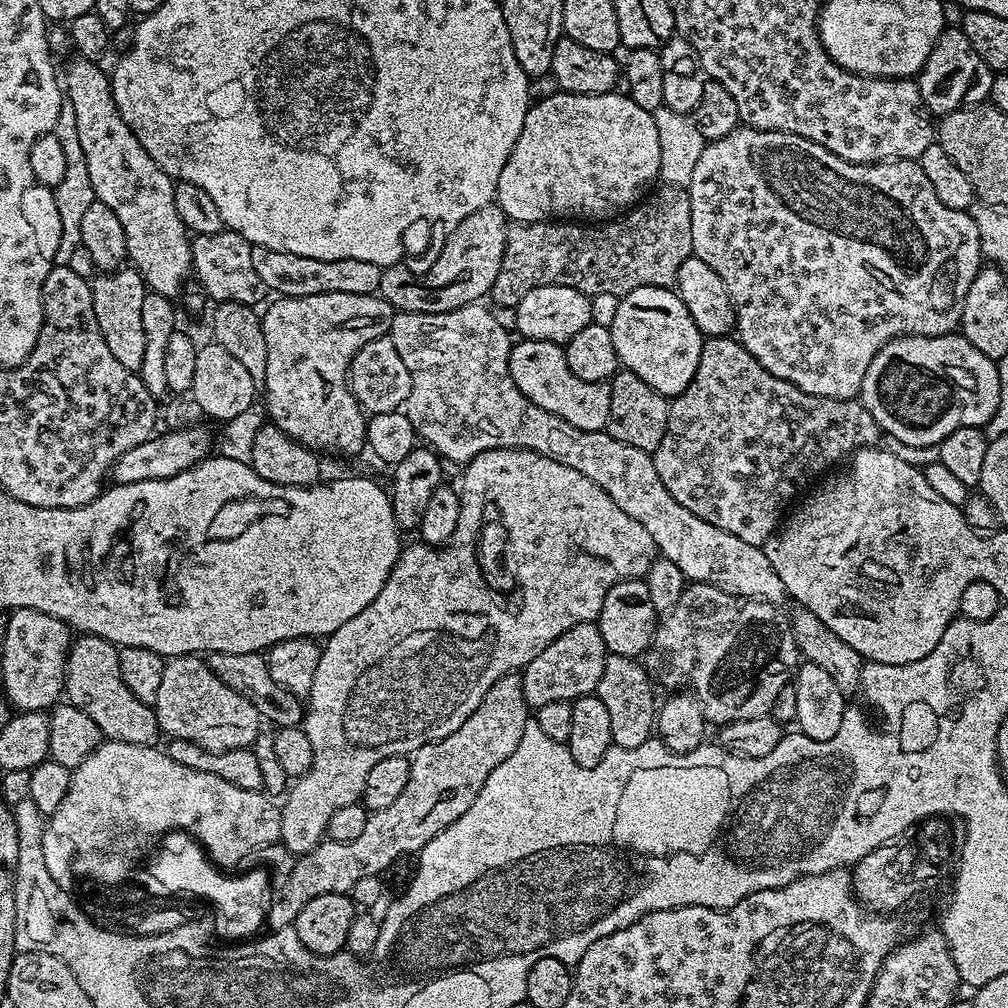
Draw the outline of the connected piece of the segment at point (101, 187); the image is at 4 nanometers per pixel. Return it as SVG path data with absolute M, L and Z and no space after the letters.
M81 56L69 64L62 76L62 87L75 111L78 122L79 145L85 154L87 173L95 199L106 202L118 222L122 222L122 234L126 234L126 250L131 267L139 272L151 291L169 298L183 293L192 270L192 246L190 233L178 218L174 206L176 184L146 154L142 142L126 126L118 106L114 102L112 81L100 64Z

